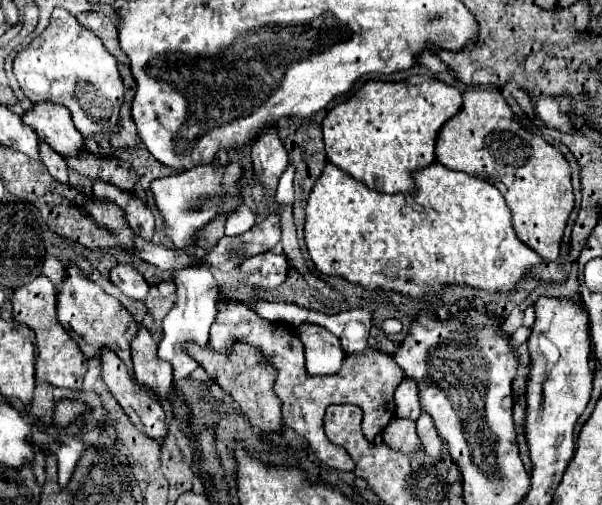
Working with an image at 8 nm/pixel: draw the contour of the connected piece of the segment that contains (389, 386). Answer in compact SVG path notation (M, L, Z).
M226 302L220 306L220 312L210 330L210 348L218 352L228 352L236 342L244 342L262 352L266 364L278 370L278 380L274 384L276 396L282 400L282 416L284 426L294 432L306 436L310 448L318 456L318 460L330 468L352 472L354 462L348 452L336 444L332 444L324 434L324 412L330 404L358 404L364 410L364 436L374 440L378 432L386 428L386 424L394 418L394 390L402 382L404 372L392 360L392 354L366 348L364 354L346 354L344 364L338 374L332 376L308 376L304 368L304 346L296 336L292 326L272 324L258 314L254 314L248 306L238 302Z

